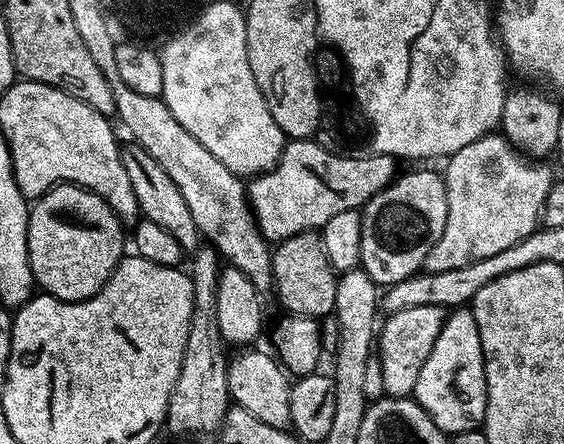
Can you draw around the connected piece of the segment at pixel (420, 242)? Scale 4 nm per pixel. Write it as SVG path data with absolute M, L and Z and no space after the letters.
M439 171L397 175L392 183L374 194L374 198L370 198L360 212L360 267L364 273L378 286L396 284L419 273L423 269L426 254L430 254L446 230L447 213L446 186Z

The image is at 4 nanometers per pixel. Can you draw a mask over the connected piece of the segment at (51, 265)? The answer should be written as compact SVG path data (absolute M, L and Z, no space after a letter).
M63 182L51 187L43 196L39 197L31 205L28 213L28 261L30 262L30 270L32 271L33 281L37 285L40 284L45 293L50 296L57 296L59 300L75 302L78 300L89 300L90 297L96 295L103 288L104 283L110 279L112 272L120 265L122 257L125 255L126 249L126 228L120 219L114 214L114 210L110 210L108 203L98 194L94 194L89 188L82 188L78 184L65 184Z

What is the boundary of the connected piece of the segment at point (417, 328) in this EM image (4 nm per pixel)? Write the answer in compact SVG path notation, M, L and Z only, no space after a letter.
M438 305L412 306L391 313L388 321L379 325L378 359L382 362L382 382L387 395L411 397L415 393L418 370L430 358L445 319L445 309Z

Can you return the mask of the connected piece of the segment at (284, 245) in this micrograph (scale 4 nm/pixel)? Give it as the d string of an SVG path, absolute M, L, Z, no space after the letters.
M319 235L291 236L275 245L272 253L272 284L285 313L317 318L331 313L334 309L337 279L337 273L333 272L326 258Z

